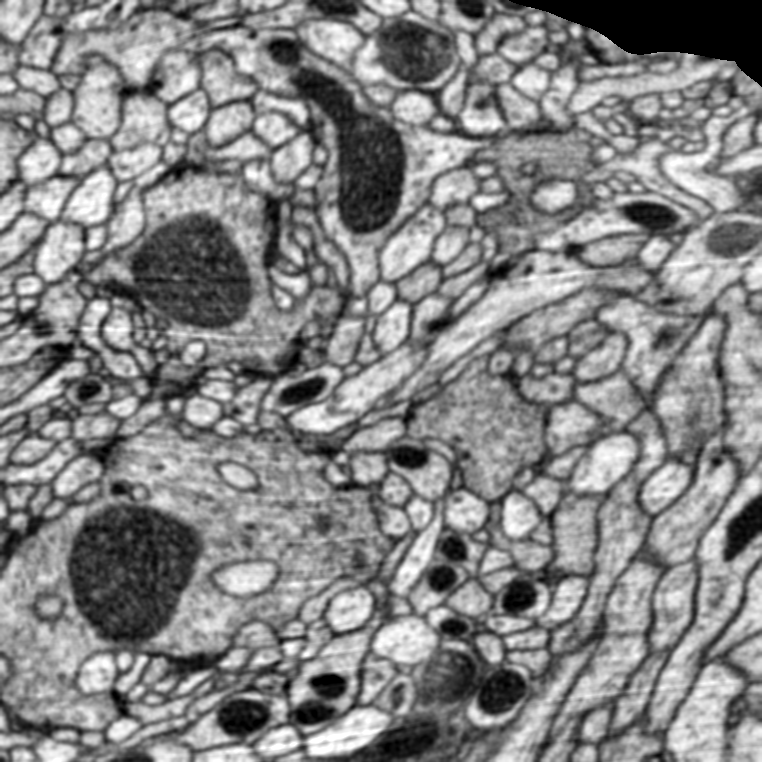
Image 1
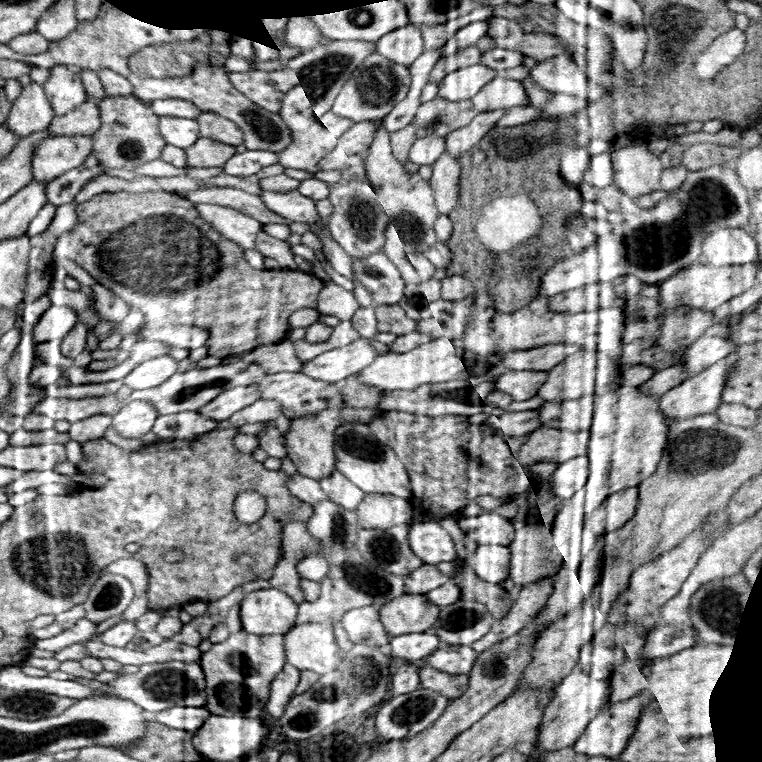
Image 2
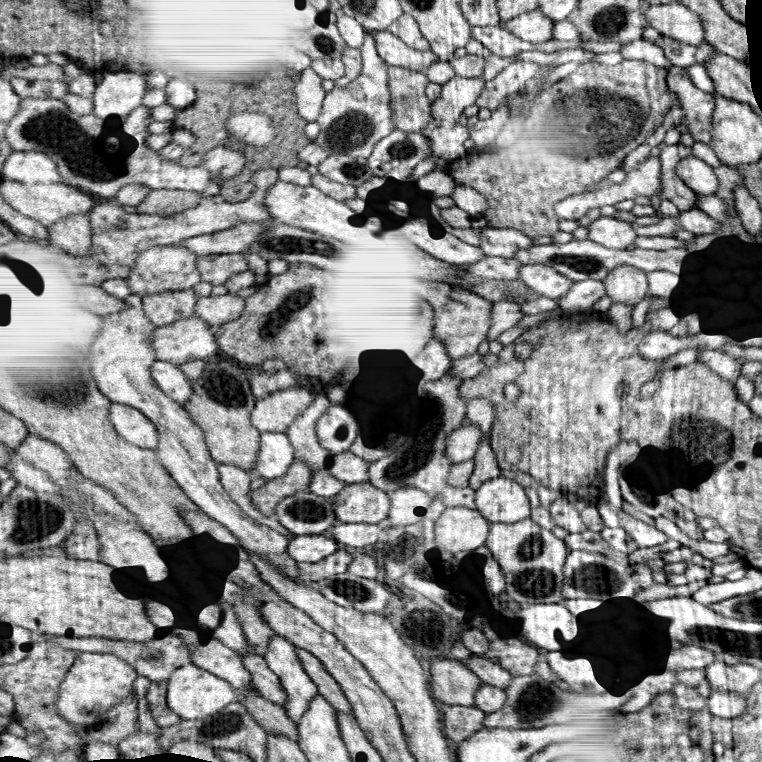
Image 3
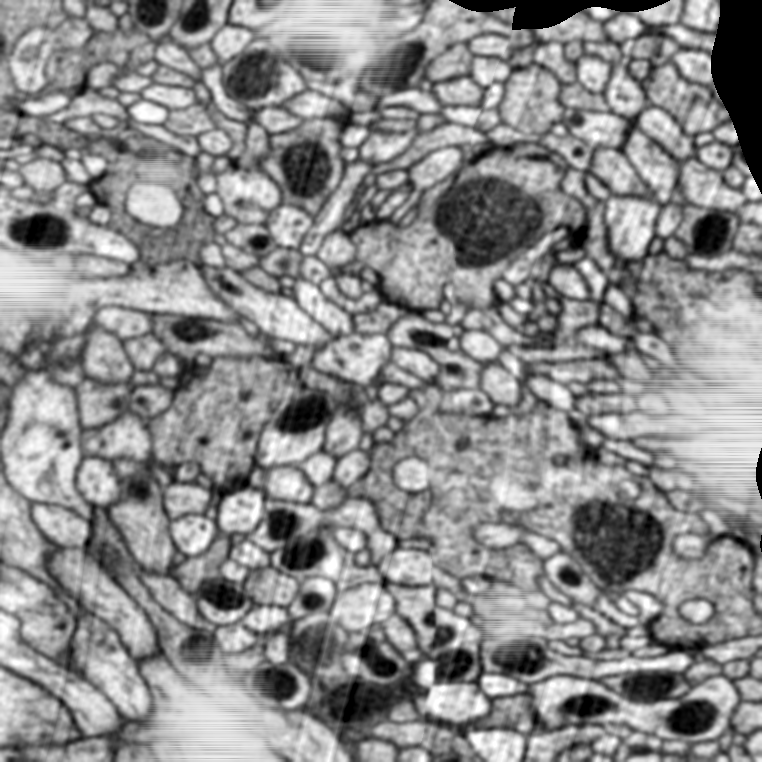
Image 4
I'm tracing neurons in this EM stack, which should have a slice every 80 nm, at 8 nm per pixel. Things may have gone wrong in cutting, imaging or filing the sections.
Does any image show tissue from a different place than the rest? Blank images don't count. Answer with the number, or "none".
none

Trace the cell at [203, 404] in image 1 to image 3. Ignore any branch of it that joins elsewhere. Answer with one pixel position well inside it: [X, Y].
[624, 284]

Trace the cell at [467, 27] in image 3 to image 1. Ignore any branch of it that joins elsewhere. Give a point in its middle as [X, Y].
[338, 41]

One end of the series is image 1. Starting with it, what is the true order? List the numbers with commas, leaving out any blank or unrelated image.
1, 4, 2, 3

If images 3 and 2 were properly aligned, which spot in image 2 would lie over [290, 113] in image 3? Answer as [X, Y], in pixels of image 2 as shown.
[467, 203]

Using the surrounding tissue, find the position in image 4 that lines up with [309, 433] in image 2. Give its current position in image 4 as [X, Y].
[353, 400]

